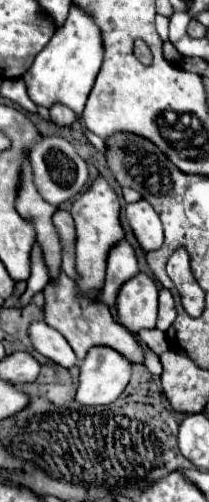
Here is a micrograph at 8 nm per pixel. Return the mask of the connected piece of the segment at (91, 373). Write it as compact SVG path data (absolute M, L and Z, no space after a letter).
M91 348L81 362L75 400L83 406L107 406L115 402L131 378L131 364L115 350Z

